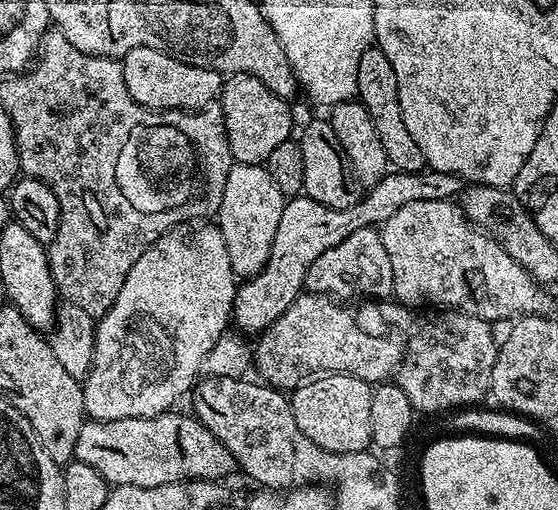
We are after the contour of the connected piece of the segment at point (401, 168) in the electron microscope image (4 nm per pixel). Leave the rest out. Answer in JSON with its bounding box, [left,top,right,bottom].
[357,46,427,172]

